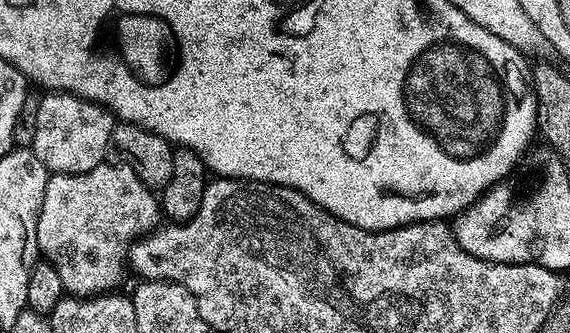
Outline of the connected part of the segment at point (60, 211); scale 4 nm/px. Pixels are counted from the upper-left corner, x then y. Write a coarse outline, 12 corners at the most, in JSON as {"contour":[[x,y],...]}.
{"contour":[[130,167],[50,174],[37,250],[73,297],[113,293],[162,222]]}

